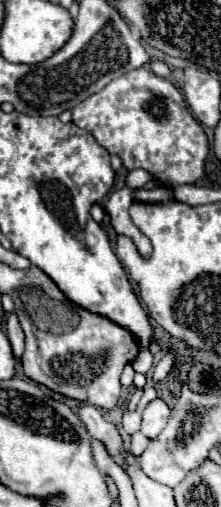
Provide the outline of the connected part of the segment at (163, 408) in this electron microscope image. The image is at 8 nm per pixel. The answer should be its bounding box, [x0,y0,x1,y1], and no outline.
[141,399,169,437]

